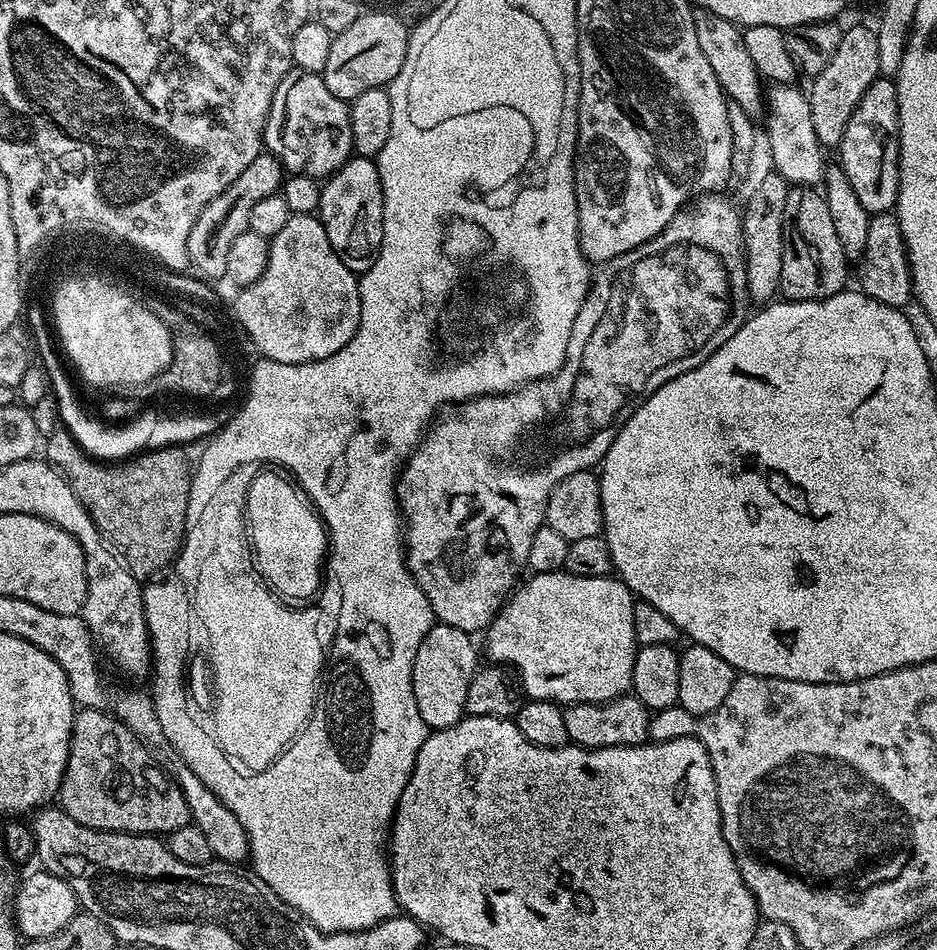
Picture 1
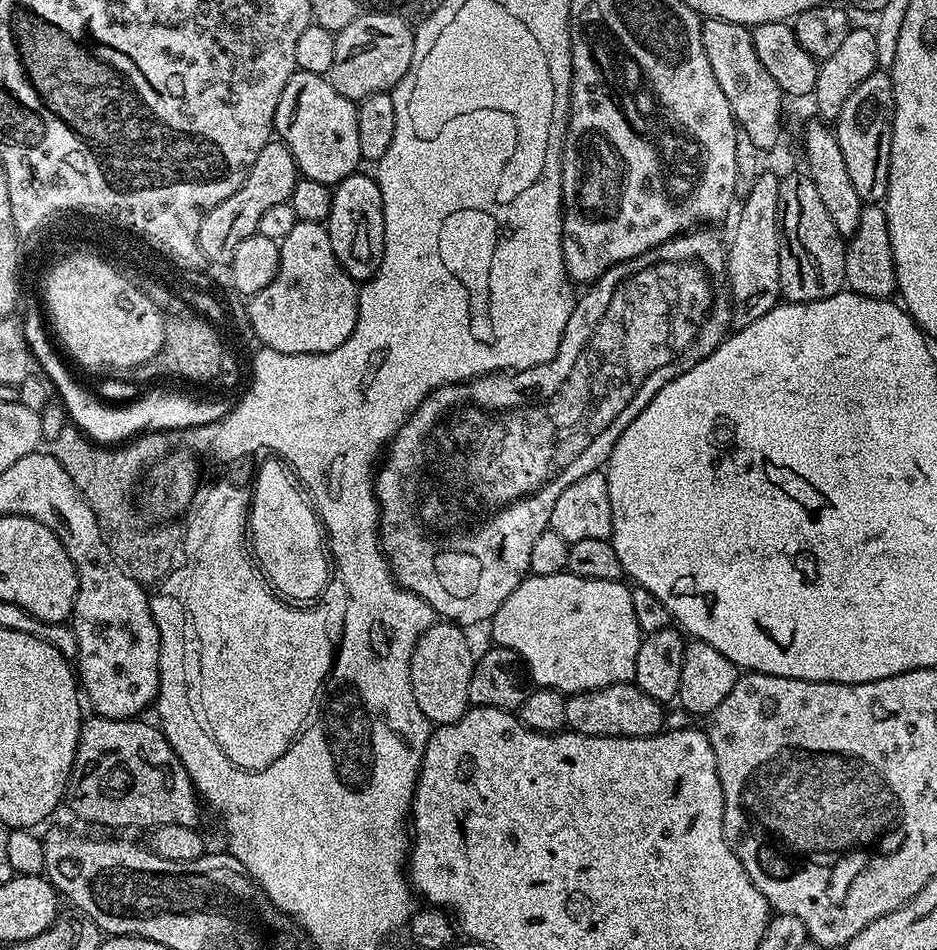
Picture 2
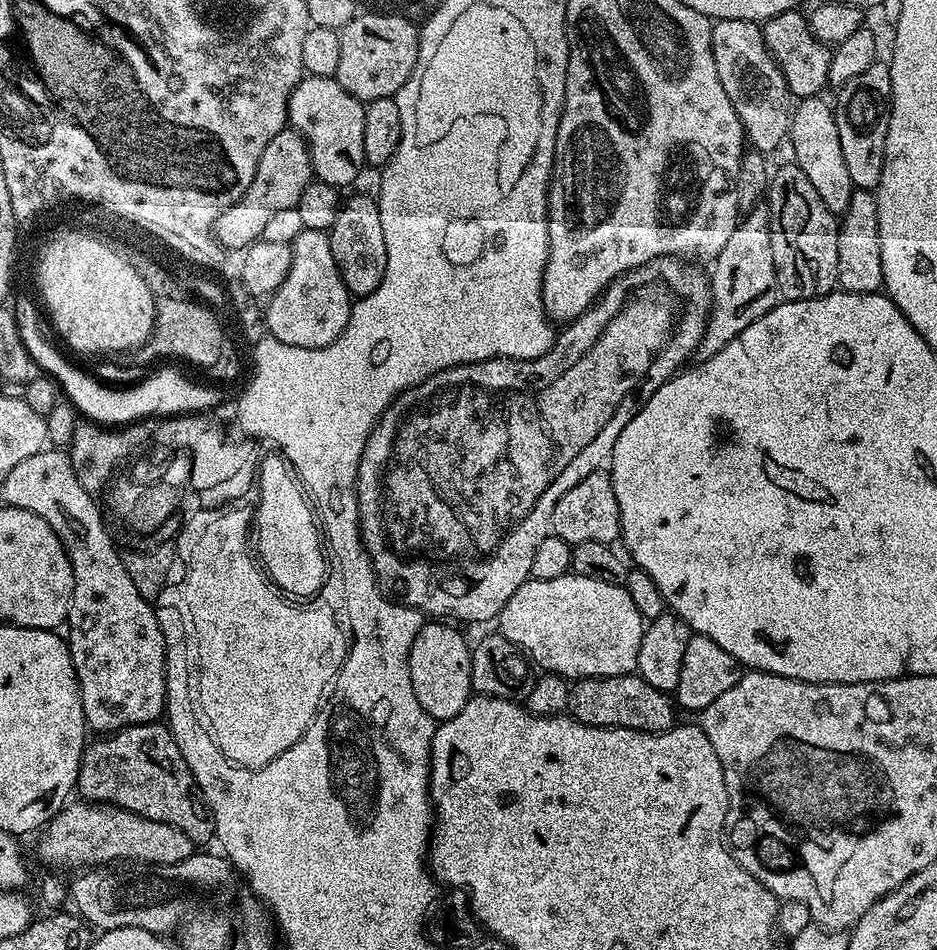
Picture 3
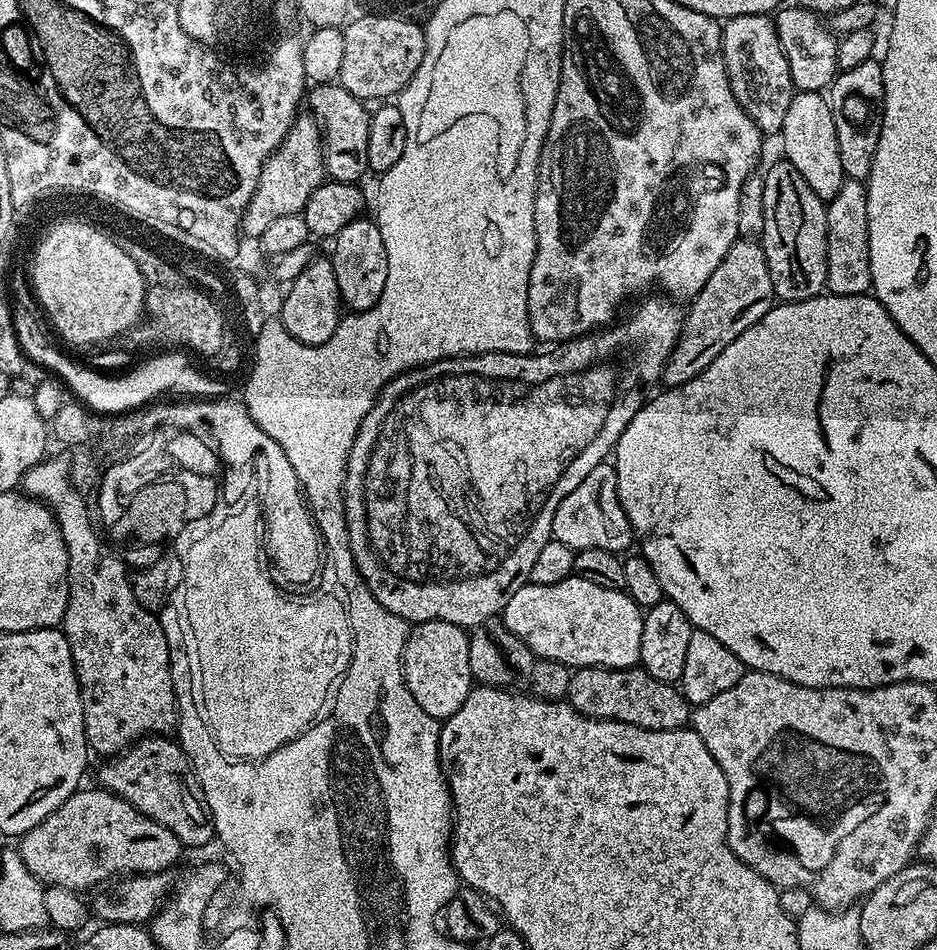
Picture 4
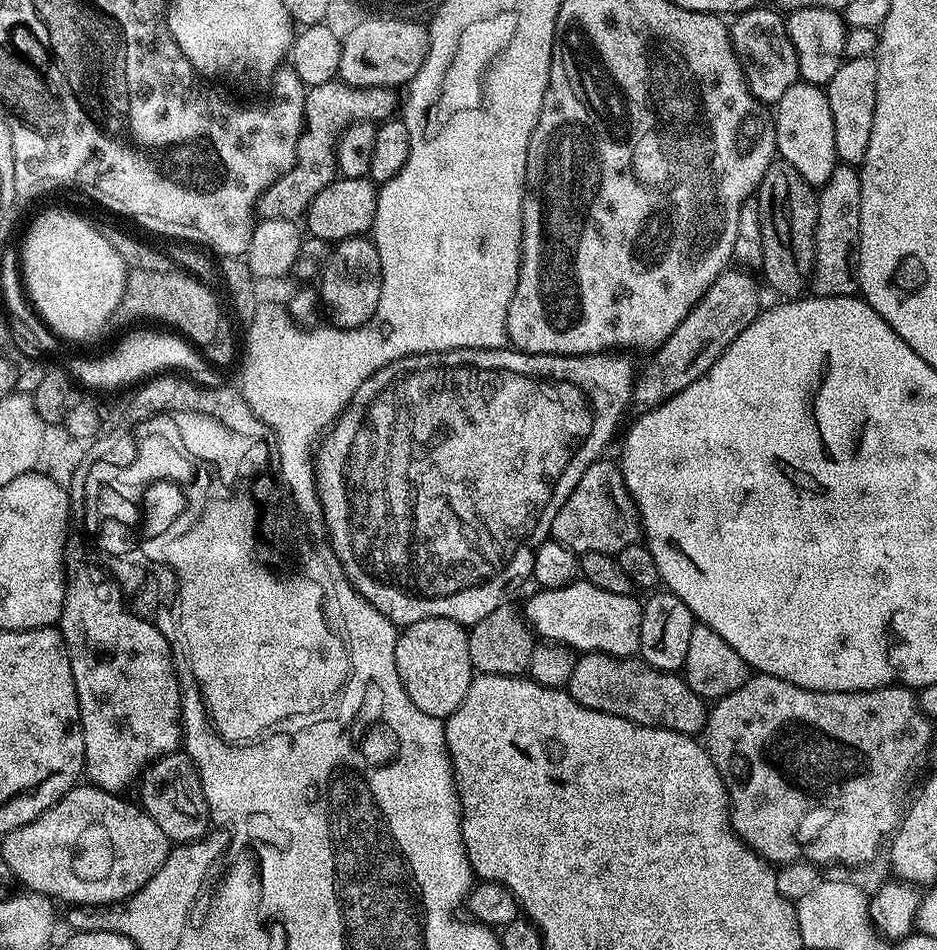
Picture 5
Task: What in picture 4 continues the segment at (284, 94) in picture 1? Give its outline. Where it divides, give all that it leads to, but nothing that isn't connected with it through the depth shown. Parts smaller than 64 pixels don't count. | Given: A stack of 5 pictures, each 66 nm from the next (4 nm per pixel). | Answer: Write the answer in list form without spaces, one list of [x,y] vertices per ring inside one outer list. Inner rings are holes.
[[[338,82],[317,84],[307,93],[306,104],[320,125],[320,135],[324,141],[324,170],[337,184],[356,184],[368,172],[366,145],[370,139],[372,121],[365,101],[347,92]]]

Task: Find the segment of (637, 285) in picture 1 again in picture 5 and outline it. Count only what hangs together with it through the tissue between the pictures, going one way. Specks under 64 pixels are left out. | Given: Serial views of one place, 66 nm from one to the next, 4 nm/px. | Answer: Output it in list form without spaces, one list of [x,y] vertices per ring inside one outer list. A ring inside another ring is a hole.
[[[508,346],[503,348],[455,348],[449,352],[427,352],[417,356],[403,356],[386,366],[382,366],[382,370],[378,370],[368,378],[360,387],[358,394],[348,404],[348,407],[344,409],[340,419],[333,425],[332,431],[327,435],[326,441],[318,454],[317,471],[317,492],[320,495],[320,505],[325,510],[328,539],[331,541],[331,546],[336,552],[348,580],[355,586],[356,591],[362,594],[362,598],[370,601],[379,612],[386,614],[386,618],[390,618],[393,624],[397,626],[407,626],[435,616],[445,616],[459,624],[471,626],[478,623],[482,618],[486,618],[486,614],[498,610],[506,600],[504,591],[515,580],[525,579],[527,581],[531,577],[534,554],[538,550],[538,546],[549,539],[552,523],[558,514],[558,510],[562,510],[566,498],[570,498],[574,486],[578,486],[578,478],[582,478],[582,474],[586,474],[586,470],[595,460],[601,459],[605,455],[604,447],[611,442],[612,435],[615,434],[616,427],[619,426],[620,419],[624,416],[624,411],[630,408],[632,404],[634,372],[632,376],[632,364],[622,355],[624,354],[619,351],[609,350],[606,352],[591,352],[585,356],[531,356],[528,352],[513,350]]]

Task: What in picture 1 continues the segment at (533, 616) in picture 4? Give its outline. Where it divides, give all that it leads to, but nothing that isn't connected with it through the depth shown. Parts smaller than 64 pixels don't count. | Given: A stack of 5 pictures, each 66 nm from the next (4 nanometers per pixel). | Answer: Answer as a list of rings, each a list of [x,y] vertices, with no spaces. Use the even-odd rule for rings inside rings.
[[[563,570],[559,572],[537,572],[529,575],[529,577],[528,581],[525,579],[513,591],[512,595],[500,605],[499,612],[483,633],[483,636],[485,635],[484,648],[488,651],[489,656],[487,659],[514,670],[519,683],[522,685],[523,695],[529,700],[553,700],[556,704],[567,706],[570,704],[601,704],[625,695],[632,686],[632,671],[634,670],[634,658],[638,645],[634,638],[634,597],[623,580],[615,575],[603,576],[602,578],[578,578]]]

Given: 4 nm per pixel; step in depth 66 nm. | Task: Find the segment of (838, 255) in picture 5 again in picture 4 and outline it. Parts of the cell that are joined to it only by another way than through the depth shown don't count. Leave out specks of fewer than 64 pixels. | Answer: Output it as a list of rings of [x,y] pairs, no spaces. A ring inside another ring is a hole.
[[[845,179],[842,190],[827,201],[828,241],[826,242],[827,291],[834,296],[863,296],[871,289],[868,257],[867,187],[859,180]]]

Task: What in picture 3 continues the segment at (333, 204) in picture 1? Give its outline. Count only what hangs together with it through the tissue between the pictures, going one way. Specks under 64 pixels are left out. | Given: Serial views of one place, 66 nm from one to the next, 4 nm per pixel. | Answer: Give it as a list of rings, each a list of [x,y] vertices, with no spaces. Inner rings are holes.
[[[352,196],[343,201],[338,218],[328,232],[334,262],[342,274],[342,282],[353,297],[369,296],[378,290],[378,282],[386,274],[386,238],[382,238],[380,206],[368,196]]]

